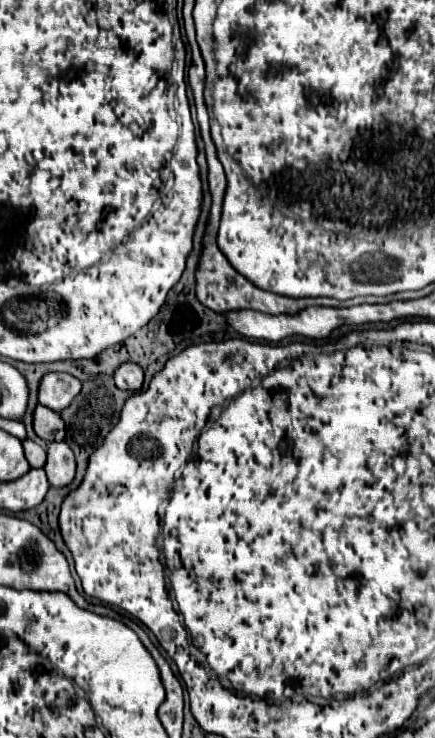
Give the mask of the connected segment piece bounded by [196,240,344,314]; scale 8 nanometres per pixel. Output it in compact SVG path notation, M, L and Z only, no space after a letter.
M204 240L202 242L202 254L200 254L200 262L196 268L196 298L200 300L200 304L204 304L206 308L212 308L214 312L230 312L230 310L258 310L264 314L284 314L284 312L298 312L300 308L308 308L314 304L320 306L336 306L336 304L344 304L340 300L332 300L332 298L288 298L288 296L278 296L272 292L264 292L260 288L256 288L252 282L248 282L242 274L238 274L228 260L224 258L224 254L218 250L216 240Z

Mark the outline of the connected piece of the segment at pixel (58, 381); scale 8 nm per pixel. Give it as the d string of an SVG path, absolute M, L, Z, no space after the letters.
M48 372L48 376L44 376L38 386L38 402L54 412L60 412L60 408L66 408L72 402L80 388L82 382L72 374Z

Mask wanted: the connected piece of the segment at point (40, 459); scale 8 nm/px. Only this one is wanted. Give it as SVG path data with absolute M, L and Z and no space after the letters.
M22 440L22 446L24 446L24 452L26 452L26 460L32 468L42 468L44 462L46 462L46 450L42 446L38 446L36 442L32 440Z

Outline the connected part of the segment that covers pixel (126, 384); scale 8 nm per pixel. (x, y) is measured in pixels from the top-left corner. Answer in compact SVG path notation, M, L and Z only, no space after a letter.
M122 364L114 372L114 382L124 390L140 390L144 382L144 370L138 364Z

